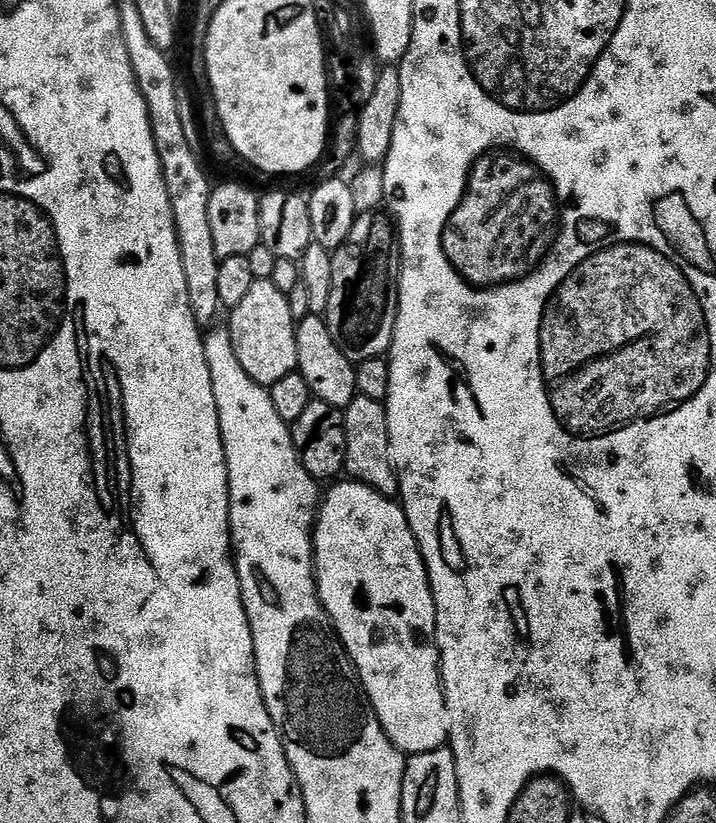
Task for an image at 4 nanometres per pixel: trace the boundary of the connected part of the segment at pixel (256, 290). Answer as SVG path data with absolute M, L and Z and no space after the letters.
M271 279L254 280L250 290L246 293L246 298L239 302L236 308L231 309L232 316L226 321L226 327L230 338L234 342L234 354L238 354L238 362L250 378L254 378L256 384L265 386L274 385L279 379L284 378L297 371L298 362L298 342L296 341L296 326L298 316L292 313L291 299L276 288Z

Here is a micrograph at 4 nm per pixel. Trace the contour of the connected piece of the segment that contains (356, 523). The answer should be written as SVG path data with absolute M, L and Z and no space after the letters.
M351 478L341 479L333 483L329 492L323 493L318 505L318 511L314 517L312 533L312 562L316 577L316 595L320 598L320 606L324 609L335 635L344 646L348 659L356 667L356 675L360 681L360 687L368 696L372 704L374 714L394 747L408 756L417 756L426 750L438 750L449 743L452 730L452 721L448 715L448 704L444 700L444 688L436 688L436 652L432 652L432 609L434 598L430 595L430 566L422 562L420 547L410 530L410 522L406 518L404 509L393 497L383 496L370 486L361 484L359 480Z

